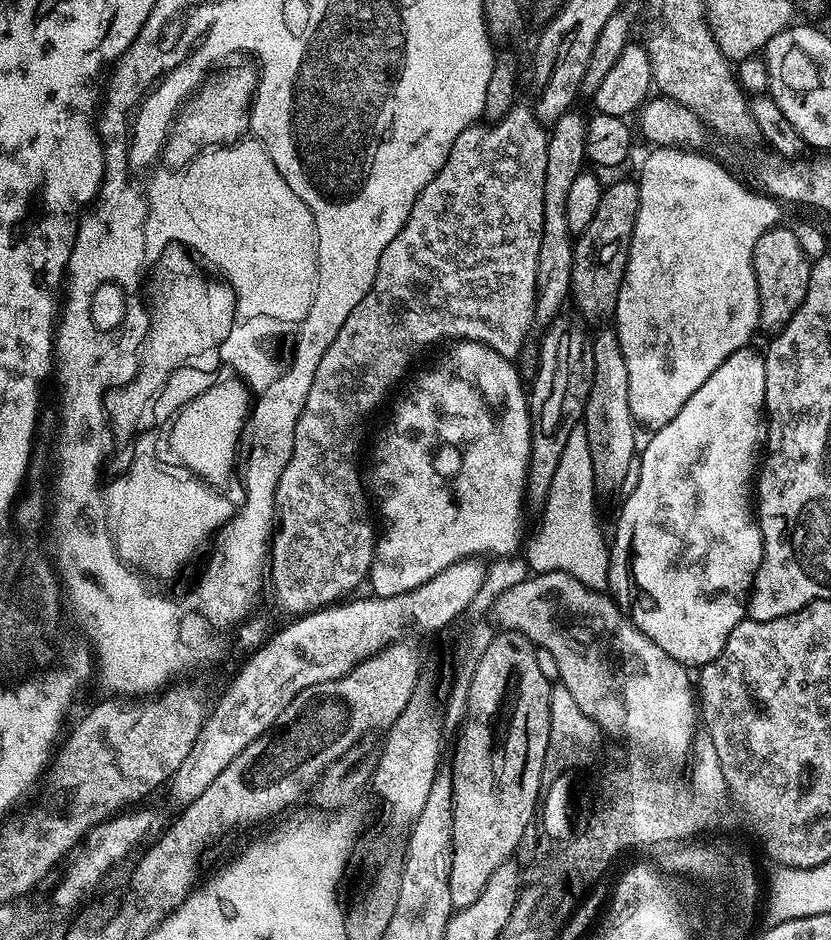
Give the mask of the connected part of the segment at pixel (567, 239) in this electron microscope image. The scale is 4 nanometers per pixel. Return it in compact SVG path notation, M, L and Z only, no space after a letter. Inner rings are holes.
M573 110L571 112L567 112L566 114L562 114L562 118L560 118L556 124L551 125L550 135L548 138L548 149L546 150L546 190L544 191L544 205L542 206L542 246L538 246L538 274L536 275L536 319L535 319L535 323L537 325L541 324L541 326L547 326L547 325L551 324L553 320L557 319L557 317L559 317L561 315L560 307L563 306L564 300L565 300L565 304L566 304L566 301L569 299L569 296L570 296L570 293L572 290L572 267L574 266L574 233L572 233L572 231L570 230L570 222L566 222L566 197L570 194L570 185L572 185L572 183L574 183L574 178L578 178L578 174L580 172L585 171L585 168L586 168L586 157L584 155L584 143L586 142L586 120L583 115L580 117L578 112L579 111Z

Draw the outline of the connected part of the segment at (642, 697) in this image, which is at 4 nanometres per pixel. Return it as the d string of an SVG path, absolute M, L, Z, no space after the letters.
M560 572L542 573L540 575L529 575L528 579L520 582L518 585L511 587L502 593L496 600L496 603L490 609L491 615L496 615L496 620L500 623L501 629L510 632L520 632L532 641L537 648L545 648L550 650L550 654L554 654L554 662L558 662L558 674L560 675L559 683L566 690L570 690L570 695L574 697L574 702L578 702L578 707L582 710L582 714L586 714L586 718L590 718L598 727L605 737L613 736L621 745L626 746L628 741L632 739L634 744L633 749L654 749L662 750L663 752L672 752L684 758L689 755L692 747L693 739L688 736L688 732L693 735L697 732L697 727L692 721L692 712L694 716L694 680L688 677L689 669L678 663L674 658L670 658L670 654L666 654L662 650L662 646L654 646L654 642L650 642L650 638L646 638L646 634L642 634L637 628L632 625L632 621L628 619L625 613L621 612L617 607L615 600L611 595L605 594L603 591L588 589L578 582L576 578L570 574Z

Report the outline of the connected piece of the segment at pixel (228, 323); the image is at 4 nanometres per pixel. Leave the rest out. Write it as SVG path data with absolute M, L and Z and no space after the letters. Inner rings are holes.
M174 243L161 253L159 262L153 269L150 281L153 284L146 292L148 309L148 336L139 349L139 358L143 361L136 383L124 391L115 392L108 399L112 419L122 437L138 430L137 412L152 412L152 396L168 368L172 368L172 360L184 360L184 341L189 341L188 352L192 352L192 340L196 344L221 344L230 334L232 323L238 318L236 298L231 288L223 279L215 280L207 276L199 268L197 257L184 246ZM172 280L172 292L166 284Z

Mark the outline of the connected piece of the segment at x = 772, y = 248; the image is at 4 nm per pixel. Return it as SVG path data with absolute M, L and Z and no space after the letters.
M777 226L766 230L766 234L758 238L758 246L754 246L754 270L760 299L759 327L763 331L765 328L768 334L781 332L794 318L806 298L812 266L813 261L803 252L802 245L791 227Z

